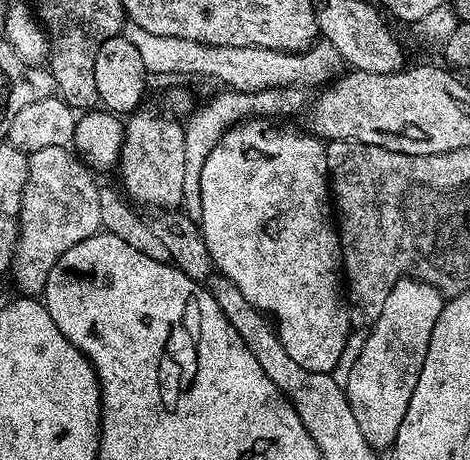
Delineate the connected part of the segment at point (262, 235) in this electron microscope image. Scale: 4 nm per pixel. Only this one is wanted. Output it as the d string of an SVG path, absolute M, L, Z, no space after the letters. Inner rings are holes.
M248 118L245 122L239 122L229 132L225 132L225 136L221 136L217 148L213 148L213 152L205 156L205 168L201 170L201 180L199 181L201 184L201 229L203 239L209 248L209 256L214 269L222 277L233 280L233 284L237 284L237 288L241 288L241 292L244 294L245 300L249 300L249 304L253 304L257 309L263 311L264 315L273 319L274 329L278 333L285 352L289 352L289 356L293 356L293 360L297 360L297 364L301 364L301 368L309 368L309 372L329 374L334 371L337 360L341 360L341 352L345 352L347 338L353 332L351 318L347 315L345 305L345 286L341 281L341 271L335 266L335 250L338 246L325 246L327 242L317 242L315 240L317 238L315 230L309 230L311 226L307 222L303 224L301 212L295 206L295 202L317 202L317 196L329 196L327 147L320 139L310 133L294 134L291 130L278 130L275 126L278 125L262 118ZM313 240L315 240L315 252L295 252L295 248L299 248L299 246L305 246L305 248L307 248L307 244L311 246Z

